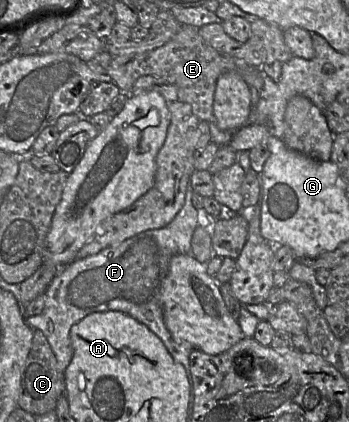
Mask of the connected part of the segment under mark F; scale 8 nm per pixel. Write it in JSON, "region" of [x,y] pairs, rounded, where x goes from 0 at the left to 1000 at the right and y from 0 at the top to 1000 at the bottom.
{"region":[[[542,436],[521,495],[473,538],[407,550],[278,602],[215,614],[178,635],[126,694],[120,739],[69,751],[77,770],[126,791],[178,882],[209,846],[203,775],[264,742],[347,737],[415,768],[464,806],[496,851],[527,867],[547,905],[542,844],[559,825],[516,818],[490,796],[470,761],[461,687],[487,614],[499,604],[544,602],[550,562],[567,538],[607,540],[610,521],[585,498],[567,500],[553,488],[553,460]]]}

